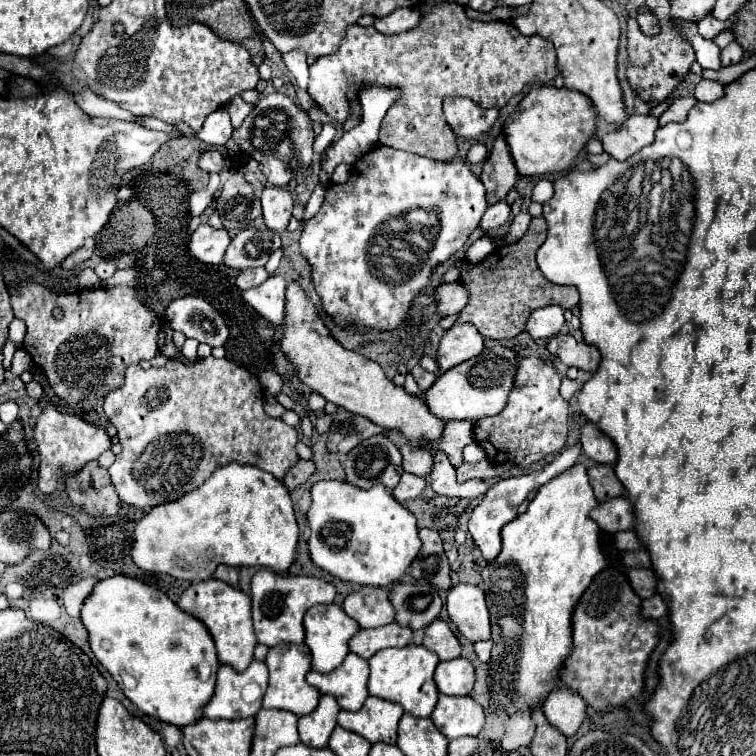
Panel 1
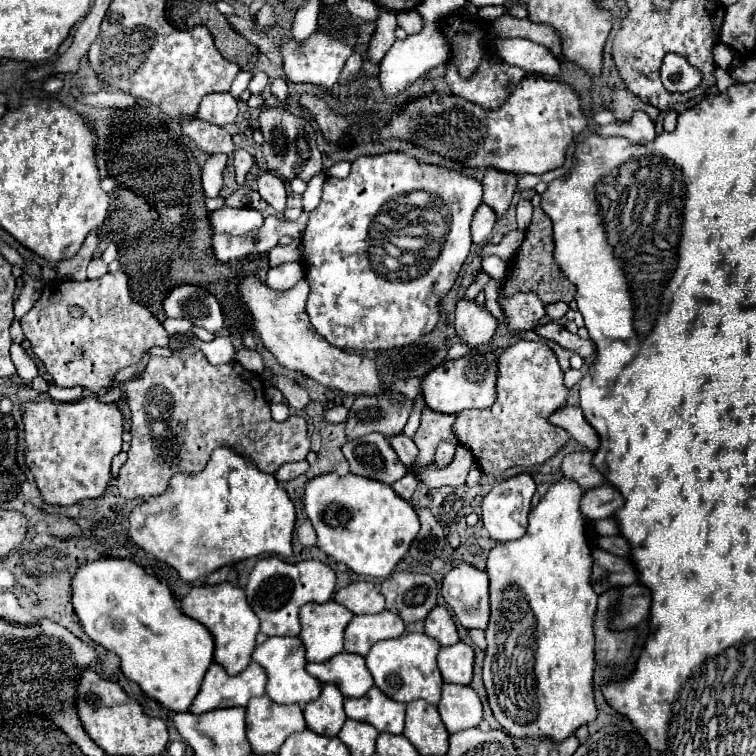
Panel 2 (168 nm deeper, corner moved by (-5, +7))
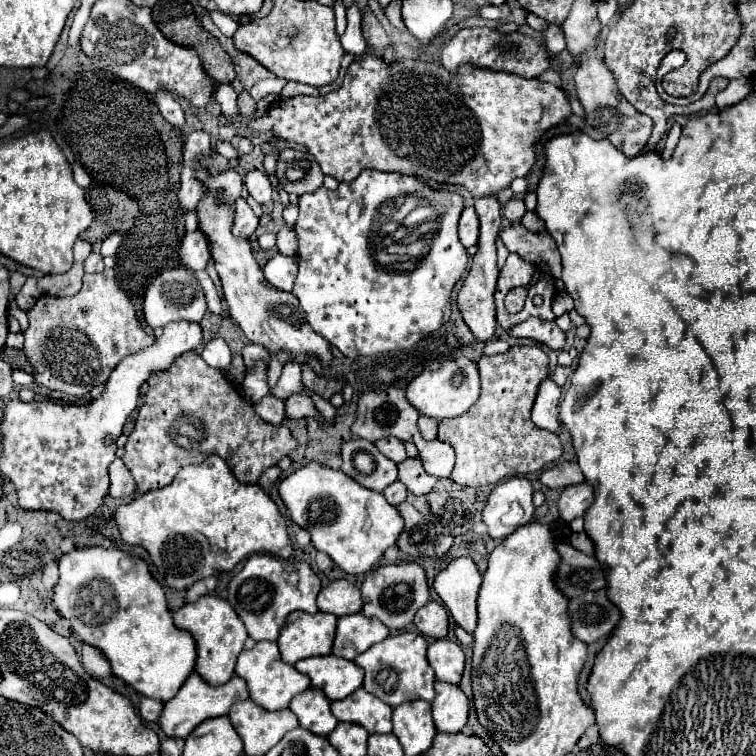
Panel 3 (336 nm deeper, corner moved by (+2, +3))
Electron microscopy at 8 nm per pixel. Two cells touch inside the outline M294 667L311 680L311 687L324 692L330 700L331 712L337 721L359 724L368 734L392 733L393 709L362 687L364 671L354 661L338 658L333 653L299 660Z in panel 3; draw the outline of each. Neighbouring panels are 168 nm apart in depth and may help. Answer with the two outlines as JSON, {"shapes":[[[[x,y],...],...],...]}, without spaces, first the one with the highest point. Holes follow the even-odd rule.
{"shapes":[[[[333,653],[299,660],[294,667],[311,680],[311,687],[324,692],[330,701],[343,700],[362,688],[364,671],[354,661],[338,658]]],[[[365,687],[343,700],[330,701],[330,707],[337,721],[359,724],[370,735],[392,733],[393,709]]]]}

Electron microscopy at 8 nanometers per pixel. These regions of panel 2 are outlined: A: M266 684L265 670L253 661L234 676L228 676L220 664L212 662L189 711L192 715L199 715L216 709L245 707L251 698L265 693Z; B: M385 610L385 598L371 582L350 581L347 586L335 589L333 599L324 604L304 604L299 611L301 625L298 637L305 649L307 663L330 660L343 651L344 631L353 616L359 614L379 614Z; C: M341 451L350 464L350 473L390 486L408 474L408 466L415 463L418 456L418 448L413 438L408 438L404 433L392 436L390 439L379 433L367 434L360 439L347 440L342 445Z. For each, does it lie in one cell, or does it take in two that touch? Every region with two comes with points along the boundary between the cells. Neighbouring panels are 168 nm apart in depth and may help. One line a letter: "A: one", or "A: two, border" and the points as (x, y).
A: one
B: two, border (332, 599), (344, 605), (355, 614)
C: two, border (389, 439), (389, 445), (400, 461), (407, 467)

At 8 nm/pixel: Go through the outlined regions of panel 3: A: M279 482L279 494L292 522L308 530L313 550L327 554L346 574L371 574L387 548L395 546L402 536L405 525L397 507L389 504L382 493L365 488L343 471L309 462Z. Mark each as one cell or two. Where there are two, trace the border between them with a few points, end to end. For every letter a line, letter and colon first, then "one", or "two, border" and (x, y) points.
A: one

